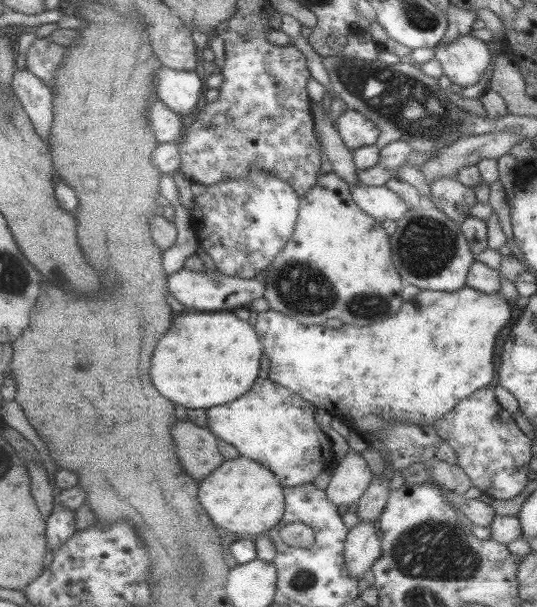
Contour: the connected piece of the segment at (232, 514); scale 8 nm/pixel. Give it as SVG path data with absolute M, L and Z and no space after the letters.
M244 457L226 460L202 483L198 499L214 525L235 534L259 535L282 520L285 508L283 485L272 470Z

